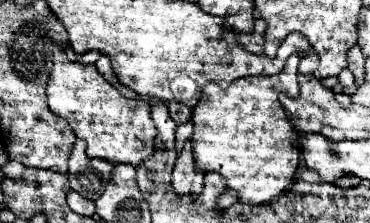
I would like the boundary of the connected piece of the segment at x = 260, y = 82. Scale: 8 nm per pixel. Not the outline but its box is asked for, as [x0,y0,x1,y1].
[192,55,300,205]

